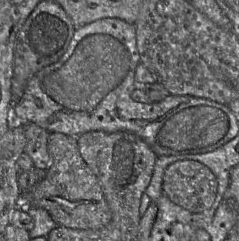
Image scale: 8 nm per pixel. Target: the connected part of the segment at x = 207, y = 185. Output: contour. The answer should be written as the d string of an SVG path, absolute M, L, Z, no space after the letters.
M176 161L163 174L163 194L174 204L193 213L210 209L217 189L218 182L213 172L196 161Z

